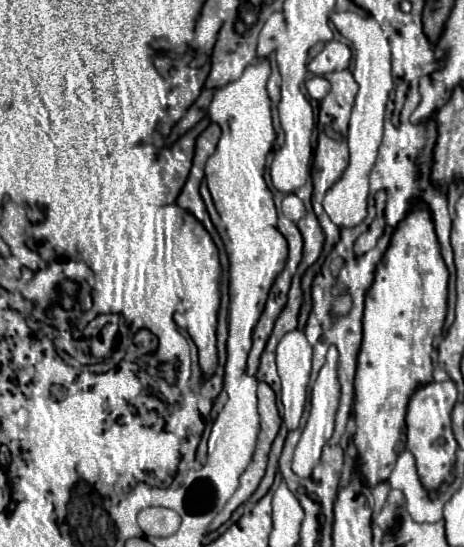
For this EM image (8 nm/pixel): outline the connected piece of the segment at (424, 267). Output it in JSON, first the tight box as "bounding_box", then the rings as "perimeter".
{"bounding_box":[354,203,448,489],"perimeter":[[[416,203],[410,215],[396,227],[390,247],[376,269],[376,279],[366,293],[364,339],[354,381],[354,449],[358,473],[362,473],[362,481],[370,489],[390,477],[398,457],[396,445],[406,443],[406,407],[410,395],[420,387],[420,377],[428,377],[428,383],[432,381],[430,353],[432,339],[436,337],[434,327],[444,327],[446,283],[448,269],[440,255],[430,211],[424,203]]]}

